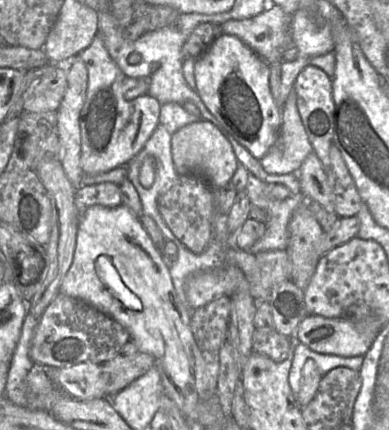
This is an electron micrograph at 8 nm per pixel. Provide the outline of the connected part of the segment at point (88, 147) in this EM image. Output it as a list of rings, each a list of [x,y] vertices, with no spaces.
[[[100,34],[86,49],[54,65],[67,70],[74,60],[79,59],[85,63],[88,72],[87,90],[80,111],[81,170],[83,174],[99,174],[125,167],[142,151],[159,126],[161,102],[148,94],[133,100],[125,99],[122,92],[125,76],[109,55]]]

